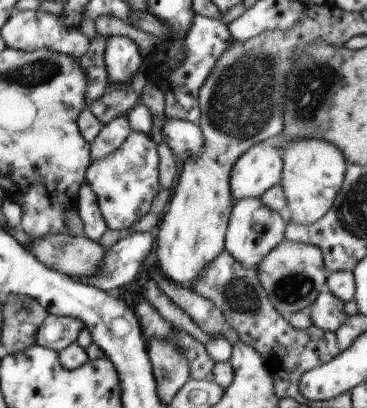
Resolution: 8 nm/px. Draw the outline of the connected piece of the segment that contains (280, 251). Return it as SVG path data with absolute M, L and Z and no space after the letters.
M283 240L281 244L277 244L277 248L273 248L265 260L261 260L255 272L261 286L267 292L269 302L285 320L309 308L317 300L317 296L325 290L329 278L329 272L323 262L323 252L317 246L297 244L291 240Z

